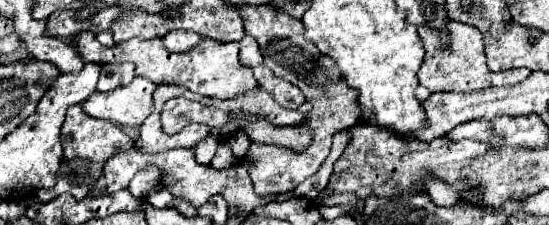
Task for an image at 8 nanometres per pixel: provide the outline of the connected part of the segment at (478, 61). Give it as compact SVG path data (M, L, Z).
M450 21L446 25L446 29L450 31L450 39L446 43L442 43L438 39L438 33L434 33L428 27L418 27L418 33L420 33L424 49L426 49L426 57L424 57L422 67L418 71L418 79L420 79L420 85L428 87L432 93L434 91L462 91L462 93L470 93L470 91L486 89L490 85L514 85L514 83L520 83L522 79L526 79L530 75L528 69L526 71L510 69L510 71L500 71L500 73L490 71L488 65L486 65L482 33L478 29L474 29L472 25Z

